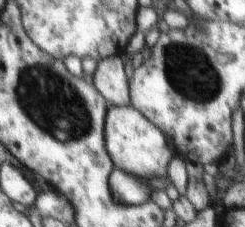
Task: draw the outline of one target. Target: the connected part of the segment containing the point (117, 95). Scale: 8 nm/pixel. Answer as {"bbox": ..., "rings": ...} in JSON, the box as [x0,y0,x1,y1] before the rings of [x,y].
{"bbox":[94,56,131,106],"rings":[[[114,56],[101,61],[94,84],[110,106],[131,106],[131,83],[123,57]]]}

